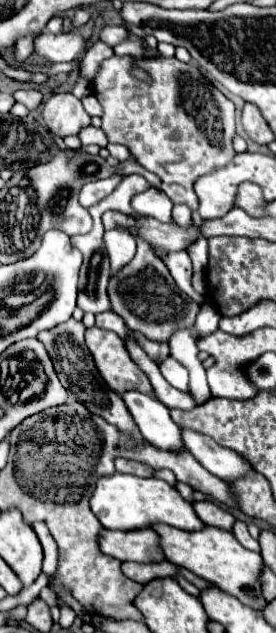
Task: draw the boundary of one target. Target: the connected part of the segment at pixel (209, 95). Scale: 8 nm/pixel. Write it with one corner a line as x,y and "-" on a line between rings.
111,56
103,62
97,82
91,84
93,94
103,106
103,130
109,142
123,144
137,162
161,178
161,190
173,204
185,204
197,210
199,200
193,184
199,176
219,170
233,162
235,150
231,138
235,134
235,106
225,98
195,64
183,64
177,58
141,60
153,82
145,86
129,74
129,56

